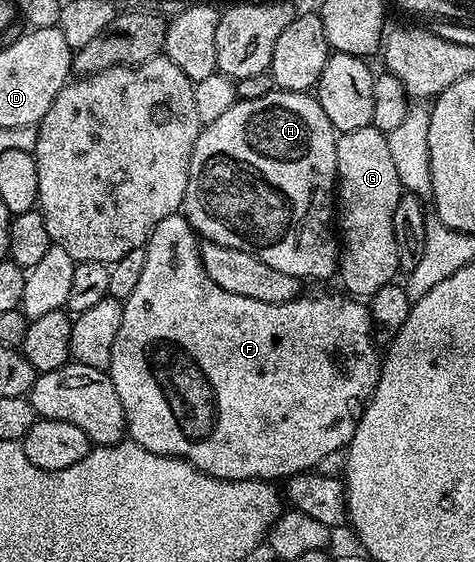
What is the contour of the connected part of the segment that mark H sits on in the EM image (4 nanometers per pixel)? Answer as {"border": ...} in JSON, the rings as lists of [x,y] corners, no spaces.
{"border":[[[275,88],[259,100],[238,100],[219,120],[204,123],[199,140],[195,140],[183,207],[186,220],[204,241],[251,253],[288,276],[300,280],[334,277],[339,270],[339,238],[335,233],[337,135],[312,93]]]}

